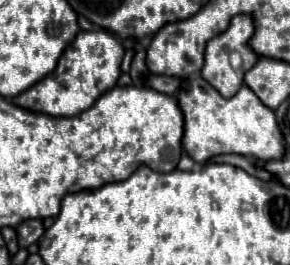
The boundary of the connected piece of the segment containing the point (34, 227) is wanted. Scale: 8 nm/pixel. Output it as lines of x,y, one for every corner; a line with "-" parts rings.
25,220
17,226
17,236
19,236
19,246
27,248
33,242
37,242
43,234
43,222
41,220

